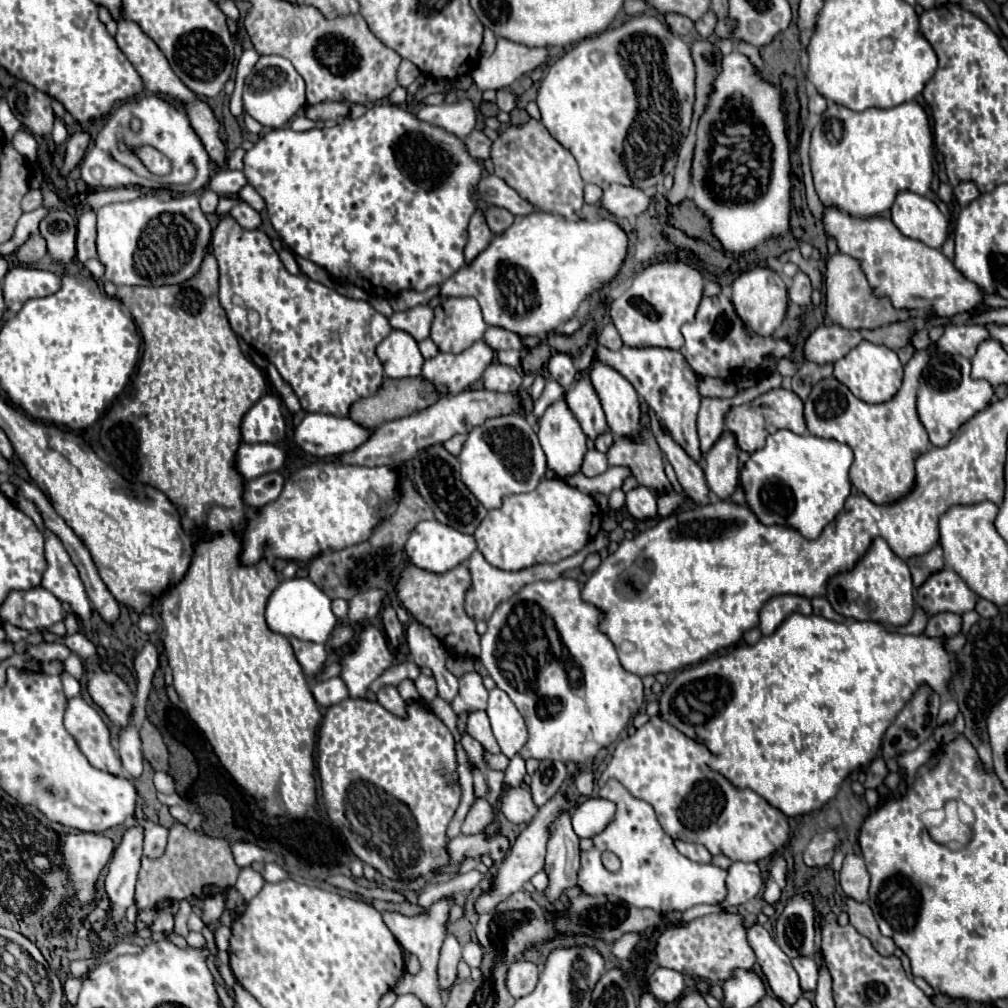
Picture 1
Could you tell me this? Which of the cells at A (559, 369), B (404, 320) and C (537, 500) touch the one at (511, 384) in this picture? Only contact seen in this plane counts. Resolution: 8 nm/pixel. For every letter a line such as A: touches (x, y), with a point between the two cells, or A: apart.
A: apart
B: apart
C: apart

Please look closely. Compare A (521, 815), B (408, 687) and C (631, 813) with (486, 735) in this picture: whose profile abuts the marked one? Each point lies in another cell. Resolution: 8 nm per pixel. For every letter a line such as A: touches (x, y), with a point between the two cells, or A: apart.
A: apart
B: apart
C: apart

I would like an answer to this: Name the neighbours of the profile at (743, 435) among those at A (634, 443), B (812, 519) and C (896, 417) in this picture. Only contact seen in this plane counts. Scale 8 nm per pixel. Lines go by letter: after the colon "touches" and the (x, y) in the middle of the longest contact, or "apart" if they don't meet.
A: apart
B: touches (776, 431)
C: touches (804, 417)

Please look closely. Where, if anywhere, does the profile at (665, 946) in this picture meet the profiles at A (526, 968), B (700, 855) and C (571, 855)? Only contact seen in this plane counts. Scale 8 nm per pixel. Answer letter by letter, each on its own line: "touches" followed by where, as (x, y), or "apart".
A: apart
B: apart
C: apart

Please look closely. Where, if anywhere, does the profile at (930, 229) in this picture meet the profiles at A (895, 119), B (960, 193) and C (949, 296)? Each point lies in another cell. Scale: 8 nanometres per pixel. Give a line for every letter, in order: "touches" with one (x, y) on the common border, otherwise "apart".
A: touches (905, 190)
B: apart
C: touches (911, 237)

